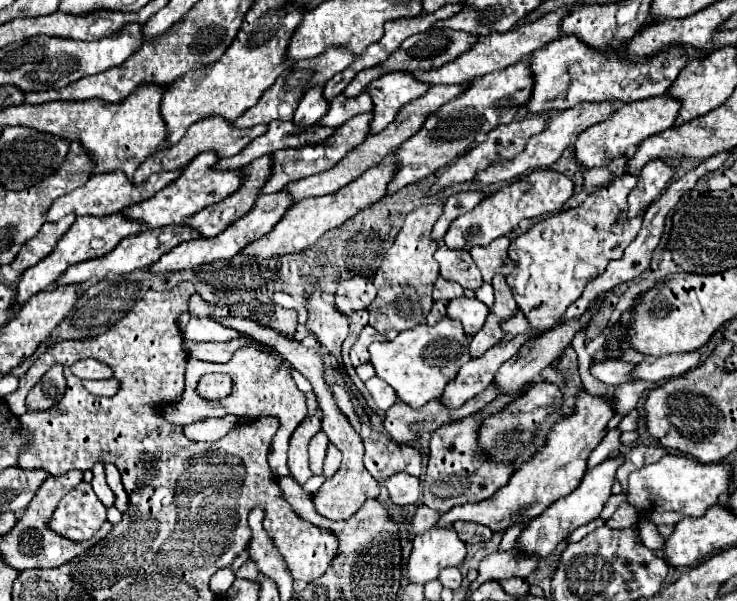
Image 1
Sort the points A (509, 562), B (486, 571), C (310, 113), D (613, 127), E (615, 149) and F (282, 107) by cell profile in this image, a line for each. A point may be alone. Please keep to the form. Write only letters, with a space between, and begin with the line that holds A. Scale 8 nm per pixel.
A B
C
D E
F

